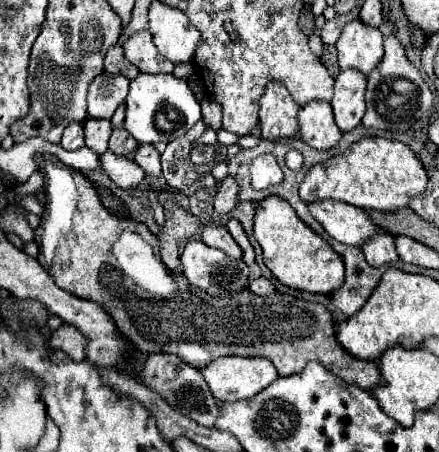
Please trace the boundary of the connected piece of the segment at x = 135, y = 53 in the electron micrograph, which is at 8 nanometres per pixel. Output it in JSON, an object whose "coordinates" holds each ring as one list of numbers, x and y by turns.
{"coordinates":[[148,31,134,33,124,43,124,55,142,73,160,73,160,69,162,69,162,57,160,57,160,53,156,53,156,45]]}

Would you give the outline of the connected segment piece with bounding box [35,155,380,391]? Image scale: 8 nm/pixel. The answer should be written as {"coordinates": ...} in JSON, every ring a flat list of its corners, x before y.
{"coordinates":[[42,155,38,159,38,171,44,177,44,189,48,195,44,205,46,211,42,215,45,219,35,230,35,241,40,246,38,261,48,273,52,273,60,289,68,289,68,293,76,293,76,297,104,305,118,329,122,329,140,353,178,355,184,363,196,369,204,369,204,365,224,355,260,355,274,363,280,377,300,373,306,363,318,361,330,373,348,379,364,391,372,391,380,385,378,365,374,361,352,357,338,343,334,329,336,323,320,303,306,303,278,291,268,297,258,297,248,289,232,297,212,297,202,289,196,289,182,273,176,275,168,271,166,265,162,265,164,269,156,283,152,283,152,279,128,279,112,255,112,245,118,241,120,233,124,229,136,231,154,251,158,251,158,239,146,229,146,225,126,219,120,221,110,215,102,207,98,191,82,173,58,165,62,163,54,155]]}

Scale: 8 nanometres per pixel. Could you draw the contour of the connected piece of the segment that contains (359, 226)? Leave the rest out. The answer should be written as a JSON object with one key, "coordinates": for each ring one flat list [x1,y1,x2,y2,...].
{"coordinates":[[314,201,308,203,310,215,326,229,326,233,346,245,360,247,368,237,372,237,378,227,368,219,368,215,342,201]]}

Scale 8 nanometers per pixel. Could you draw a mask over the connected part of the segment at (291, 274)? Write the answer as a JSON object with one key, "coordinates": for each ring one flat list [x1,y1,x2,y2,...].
{"coordinates":[[266,197,266,201,256,205,254,239,264,251,264,265,282,285,290,289,330,295,344,283,342,257,312,229,304,227,294,209,280,197]]}

